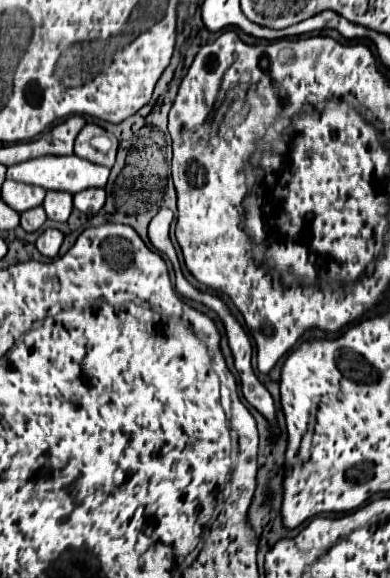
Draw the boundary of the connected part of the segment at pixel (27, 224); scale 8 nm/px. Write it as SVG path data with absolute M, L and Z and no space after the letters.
M37 206L37 208L25 210L25 212L21 214L21 228L23 228L25 232L35 232L35 230L39 230L39 228L43 226L45 220L47 220L45 210L43 210L41 206Z

